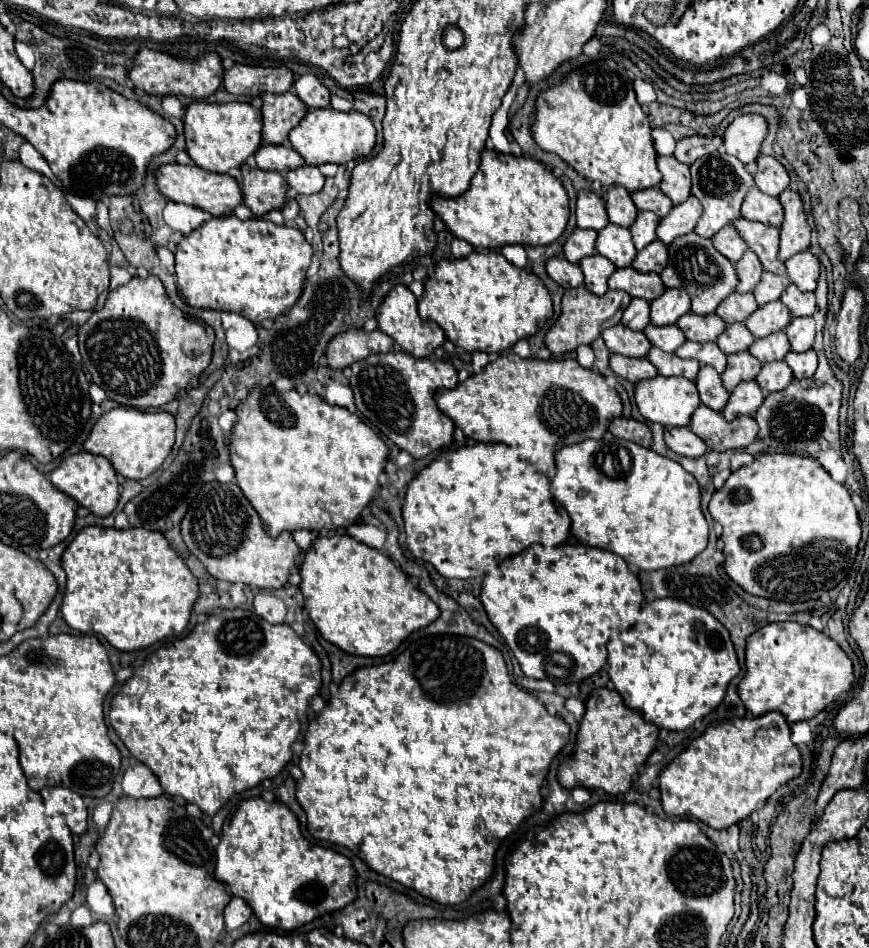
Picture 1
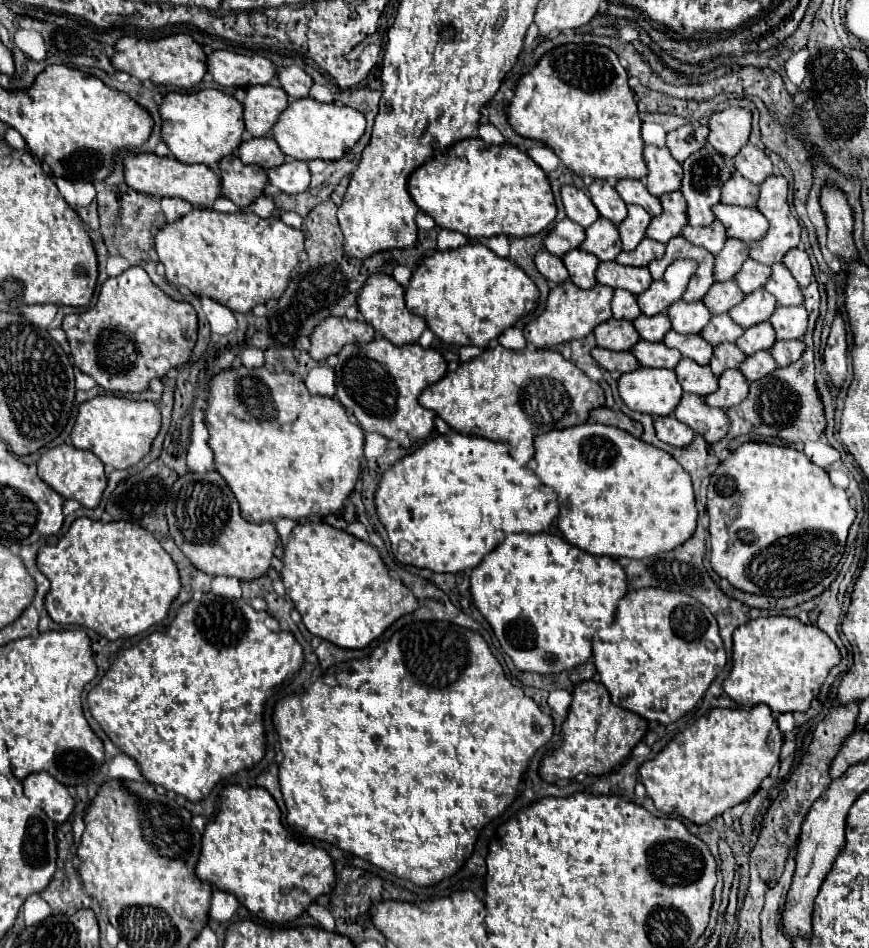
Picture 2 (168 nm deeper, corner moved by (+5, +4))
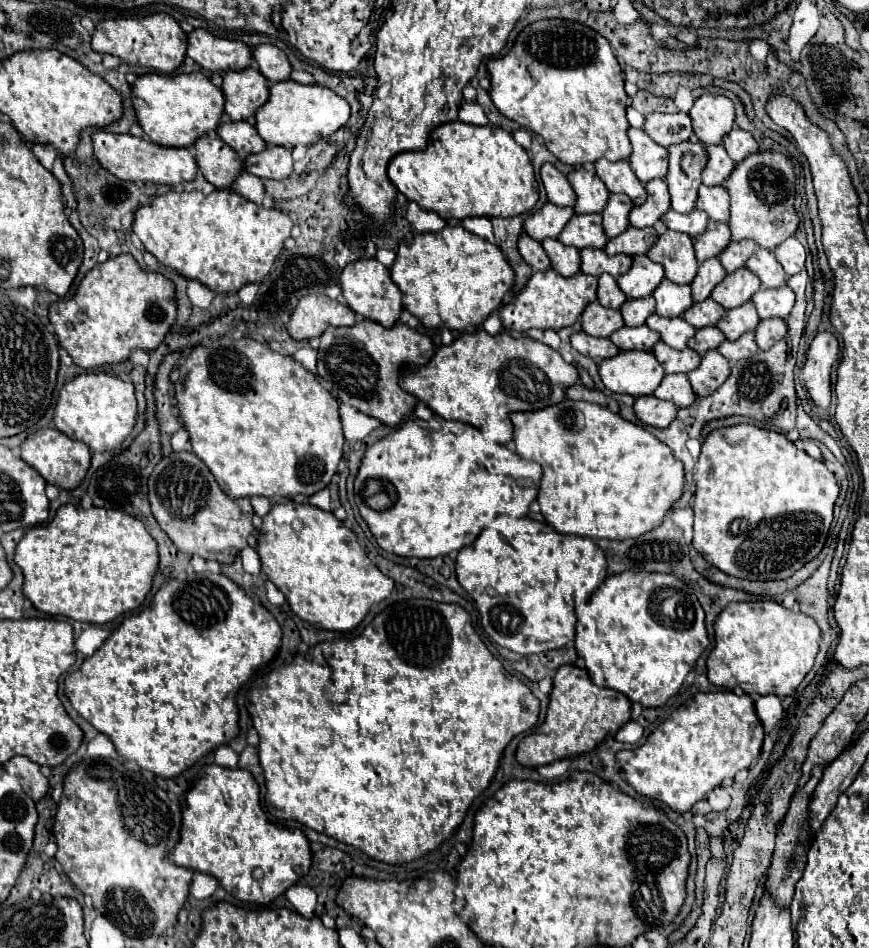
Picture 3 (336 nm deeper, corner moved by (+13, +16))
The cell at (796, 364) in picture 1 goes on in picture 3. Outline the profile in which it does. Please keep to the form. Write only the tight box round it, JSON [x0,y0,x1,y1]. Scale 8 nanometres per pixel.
[754,318,786,350]

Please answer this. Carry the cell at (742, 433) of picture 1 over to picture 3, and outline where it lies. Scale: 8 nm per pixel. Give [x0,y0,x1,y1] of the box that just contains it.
[654,374,696,408]

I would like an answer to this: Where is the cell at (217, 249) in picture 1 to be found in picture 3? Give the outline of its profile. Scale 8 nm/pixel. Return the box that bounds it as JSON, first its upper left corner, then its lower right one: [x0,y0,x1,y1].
[132,190,292,292]

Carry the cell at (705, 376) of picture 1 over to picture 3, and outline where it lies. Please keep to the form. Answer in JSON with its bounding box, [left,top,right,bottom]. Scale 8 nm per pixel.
[652,342,700,374]

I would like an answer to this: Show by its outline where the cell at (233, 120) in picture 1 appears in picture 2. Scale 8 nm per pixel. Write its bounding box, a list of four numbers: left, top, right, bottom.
[160,90,246,166]

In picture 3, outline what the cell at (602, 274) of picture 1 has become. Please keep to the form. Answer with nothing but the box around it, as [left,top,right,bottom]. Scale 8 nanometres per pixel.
[542,240,580,276]

